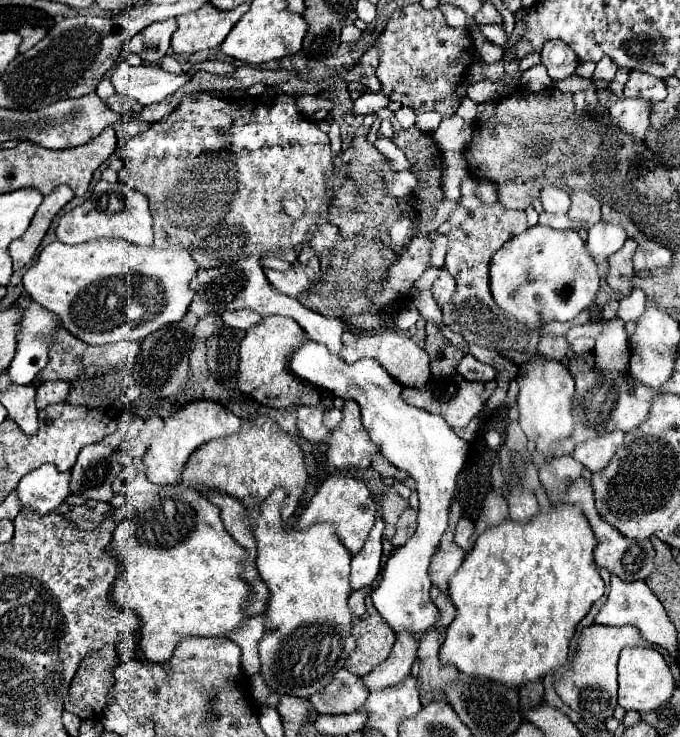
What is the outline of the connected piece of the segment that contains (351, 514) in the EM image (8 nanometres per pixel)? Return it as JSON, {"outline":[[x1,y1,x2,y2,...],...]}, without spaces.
{"outline":[[340,471,330,475,318,487,318,491,314,493,314,497,310,499,308,507,304,509,304,513,300,515,300,519,296,521,294,527,296,529,308,529,310,525,326,523,326,521,336,527,340,541,348,547,348,551,352,555,356,555,362,549,362,545,364,545,364,541,366,541,374,521,376,521,376,503,374,503,372,495,370,495,370,491,362,479,356,479,350,473,342,475]]}

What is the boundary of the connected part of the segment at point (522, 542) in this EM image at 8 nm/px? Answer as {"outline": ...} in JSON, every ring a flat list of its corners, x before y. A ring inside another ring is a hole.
{"outline":[[578,505,552,507,528,523,506,519,486,529,448,583,448,595,458,607,458,615,450,623,446,641,440,647,440,661,454,665,470,677,484,677,512,689,562,667,568,661,568,647,578,621,604,595,604,581,592,555,594,547,596,537]]}

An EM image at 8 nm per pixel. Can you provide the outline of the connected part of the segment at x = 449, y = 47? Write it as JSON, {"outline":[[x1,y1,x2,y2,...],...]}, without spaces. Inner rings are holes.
{"outline":[[414,3,398,9,390,17,376,47,380,49,376,77,382,83,384,95,412,107,416,113,456,113,462,97,456,97,454,89,466,79,466,71,476,59,476,49,468,29,450,27,440,9,428,11,420,3]]}

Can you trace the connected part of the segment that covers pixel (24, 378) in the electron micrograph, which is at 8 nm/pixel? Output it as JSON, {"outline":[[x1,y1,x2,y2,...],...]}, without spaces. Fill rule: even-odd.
{"outline":[[20,297,16,299,16,309,22,311,22,317,20,317,20,329,18,329,18,335,16,335,16,355,8,367,8,375,12,381,20,383,20,385,28,385,36,379,36,375,48,365,48,351,50,347,54,345,56,341,56,331,62,327,62,319,48,311,46,307,38,305,34,299,30,297]]}

